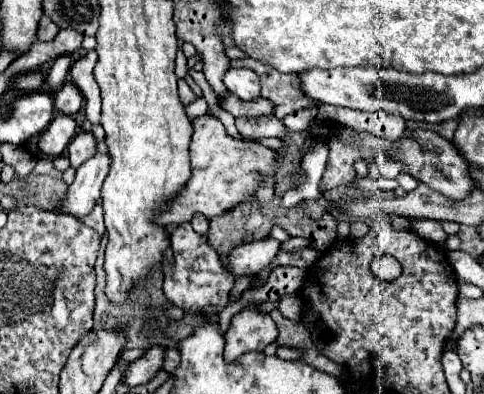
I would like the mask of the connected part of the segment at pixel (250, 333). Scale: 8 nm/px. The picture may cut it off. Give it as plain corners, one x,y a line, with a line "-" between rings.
246,305
232,317
232,323
224,335
224,359
234,361
246,351
264,351
264,347
276,341
278,329
268,313
260,313
258,305

